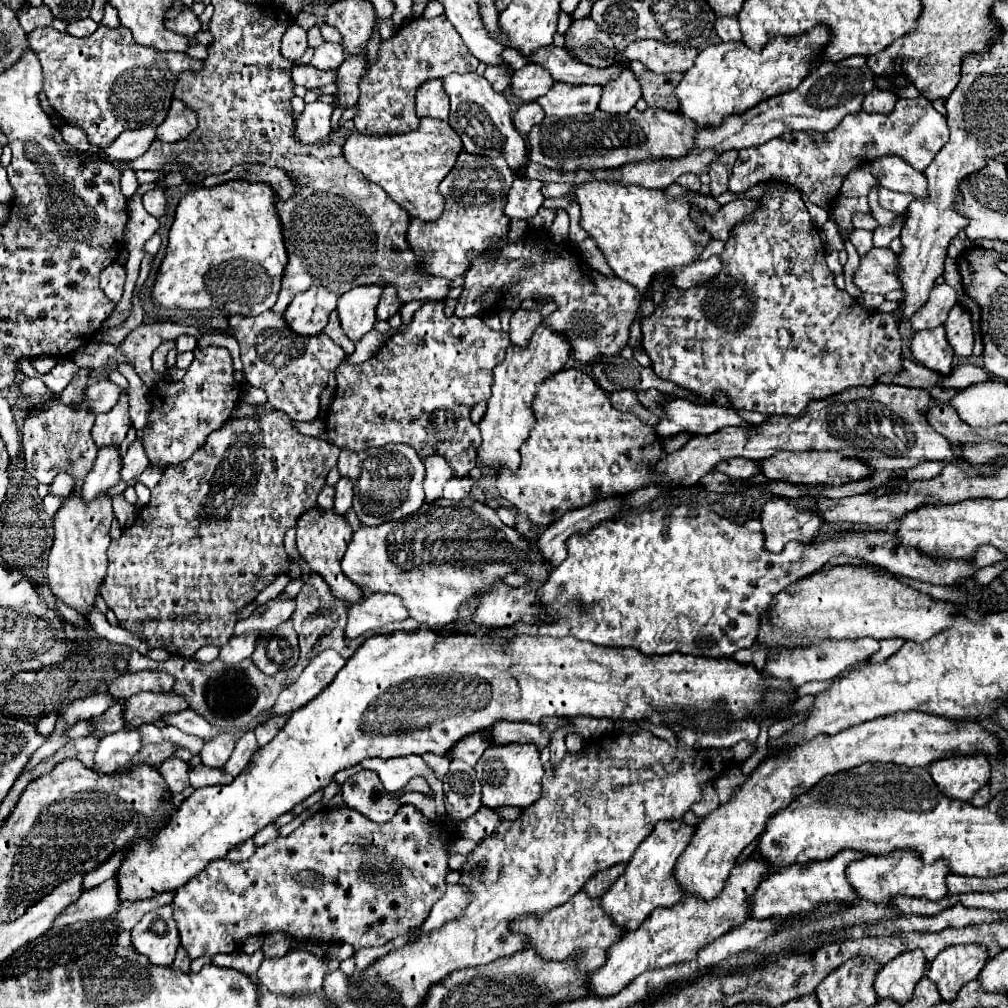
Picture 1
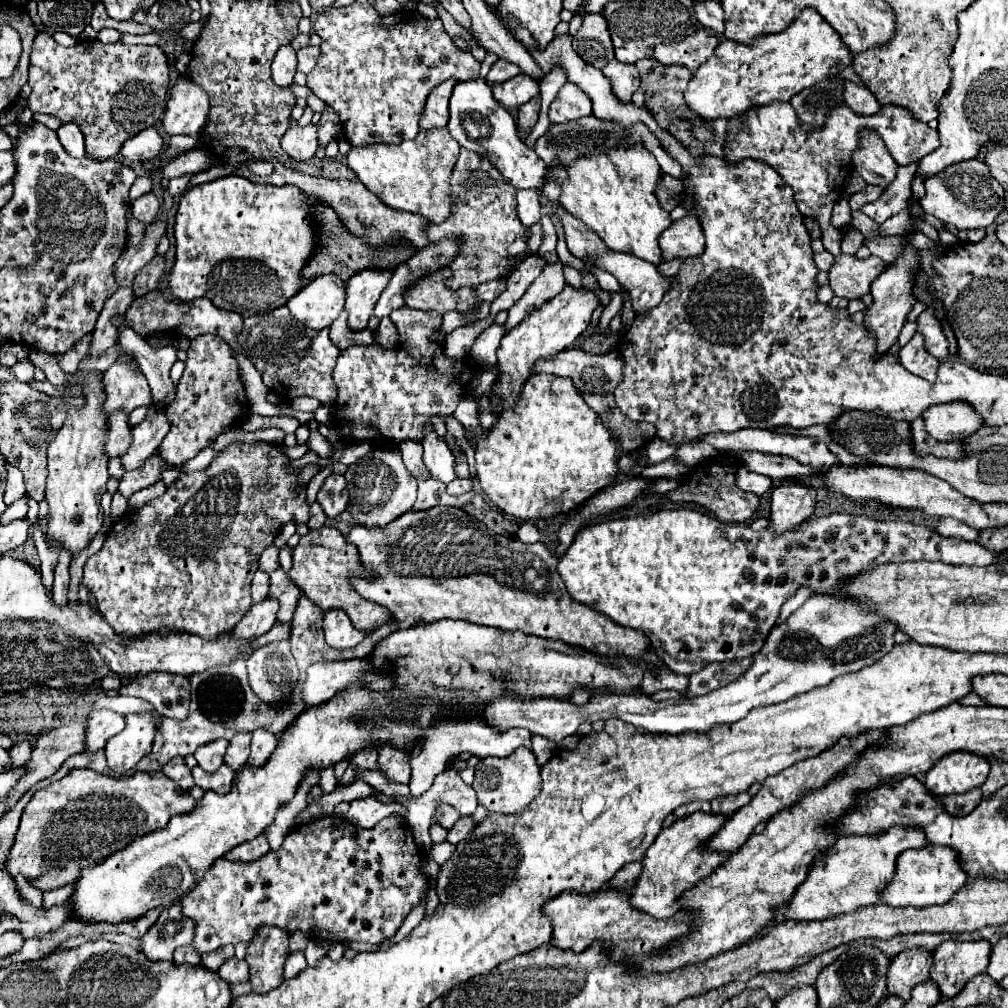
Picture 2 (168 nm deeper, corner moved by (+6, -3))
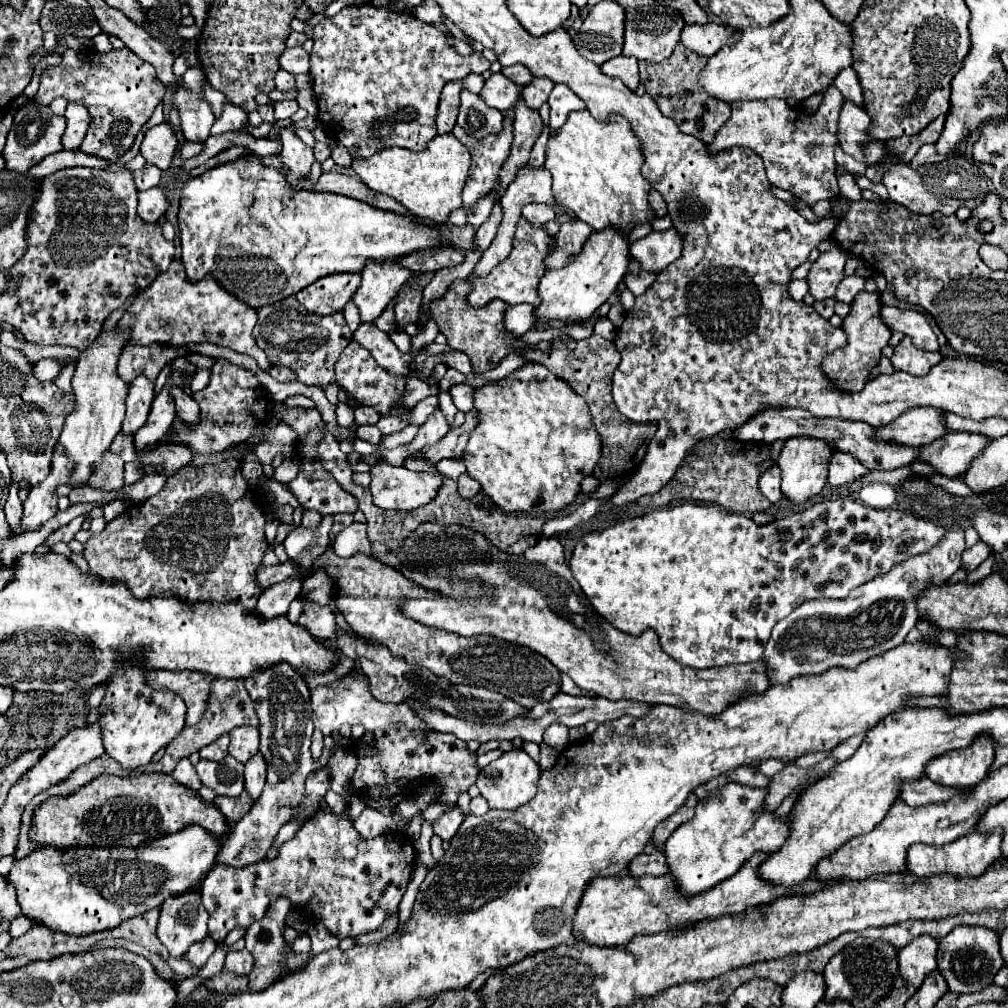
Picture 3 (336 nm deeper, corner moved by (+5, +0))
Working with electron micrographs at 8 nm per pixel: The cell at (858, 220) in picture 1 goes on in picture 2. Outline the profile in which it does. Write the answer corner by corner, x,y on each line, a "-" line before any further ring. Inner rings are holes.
840,200
840,202
834,204
830,222
832,222
836,228
842,228
842,226
850,224
850,206
848,206
848,200

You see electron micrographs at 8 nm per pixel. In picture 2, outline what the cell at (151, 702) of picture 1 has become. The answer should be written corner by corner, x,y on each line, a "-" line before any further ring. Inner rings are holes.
92,710
88,716
86,726
86,740
84,750
86,752
98,752
104,750
106,740
116,736
124,730
124,716
112,712
112,710

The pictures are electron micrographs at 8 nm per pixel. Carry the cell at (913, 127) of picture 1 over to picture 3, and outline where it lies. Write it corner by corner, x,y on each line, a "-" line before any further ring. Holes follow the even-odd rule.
835,85
825,91
823,103
815,113
805,113
803,109
789,107
787,101
767,99
767,101
743,101
743,105
731,105
733,113
729,121
719,129
713,143
707,147
711,151
723,151
735,145
753,149
765,163
767,177
775,187
791,191
797,199
803,199
813,207
821,199
833,199
839,195
837,175
835,175
835,149
839,147
839,113
843,107
843,95

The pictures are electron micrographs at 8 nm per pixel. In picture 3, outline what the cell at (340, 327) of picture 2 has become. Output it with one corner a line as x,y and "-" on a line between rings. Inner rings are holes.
361,323
353,333
353,341
369,349
373,357
379,361
379,365
383,365
385,369
391,369
391,373
409,375
413,371
413,357
407,353
401,353
395,347
395,343
389,339
389,335
377,329
373,323

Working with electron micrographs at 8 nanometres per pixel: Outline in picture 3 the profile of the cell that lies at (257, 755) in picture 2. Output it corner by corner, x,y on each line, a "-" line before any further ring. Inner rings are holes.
257,751
247,763
245,763
245,791
251,793
253,801
259,797
259,793
263,791
265,785
265,777
267,777
267,763
261,751

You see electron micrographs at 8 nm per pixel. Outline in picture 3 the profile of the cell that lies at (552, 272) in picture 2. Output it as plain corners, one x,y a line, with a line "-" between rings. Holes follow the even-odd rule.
579,219
561,225
559,233
553,237
553,253
547,255
547,267
559,269
565,267
569,261
573,261
583,249
591,231
593,229

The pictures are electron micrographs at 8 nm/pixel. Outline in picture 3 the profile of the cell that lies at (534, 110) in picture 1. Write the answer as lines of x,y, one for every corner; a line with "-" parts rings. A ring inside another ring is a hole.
535,77
525,89
523,89
523,101
525,101
525,105
529,107
529,109
533,109
533,111
537,111
543,103
547,103
547,97
549,97
549,93
551,93
551,89
553,89
553,81
551,79
545,79
545,77

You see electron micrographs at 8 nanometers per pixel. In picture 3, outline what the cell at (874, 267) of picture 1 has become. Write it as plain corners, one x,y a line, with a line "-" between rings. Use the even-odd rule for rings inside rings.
833,247
831,251
825,251
819,255
819,259
813,263
807,281
809,281
809,293
823,301
827,297
833,297
839,283
845,277
845,251
841,247

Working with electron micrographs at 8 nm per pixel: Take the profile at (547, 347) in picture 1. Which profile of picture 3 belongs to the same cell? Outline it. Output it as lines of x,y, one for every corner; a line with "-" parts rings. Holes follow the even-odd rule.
605,229
603,233
591,233
583,251
575,261
565,265
563,269
547,271
539,283
539,299
541,303
535,307
535,317
543,319
533,329
545,331
551,329
545,321
565,321
567,325
583,325
593,317
593,313
607,303
607,299
615,293
617,283
623,281
627,273
627,257
629,243
625,233
615,233
615,229

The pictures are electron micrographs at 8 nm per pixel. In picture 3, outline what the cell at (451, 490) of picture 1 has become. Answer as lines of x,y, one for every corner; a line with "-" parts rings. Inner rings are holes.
463,473
457,481
457,491
461,497
473,497
479,489
481,489
481,485
473,477
467,477
467,473

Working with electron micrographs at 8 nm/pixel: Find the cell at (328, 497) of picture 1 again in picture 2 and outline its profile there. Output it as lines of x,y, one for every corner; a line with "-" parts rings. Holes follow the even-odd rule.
314,502
314,504
310,506
310,520
308,520
308,528
310,528
310,530
318,530
318,528
324,526
324,522
326,522
326,514
324,514
322,508
318,506
318,502

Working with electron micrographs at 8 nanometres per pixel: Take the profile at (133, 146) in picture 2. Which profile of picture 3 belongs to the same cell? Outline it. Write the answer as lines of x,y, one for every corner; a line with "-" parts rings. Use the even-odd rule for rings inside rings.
161,123
145,133
145,139
141,143
141,155
145,157
147,163
165,171
171,163
175,147
177,139
173,129
169,127
169,123

